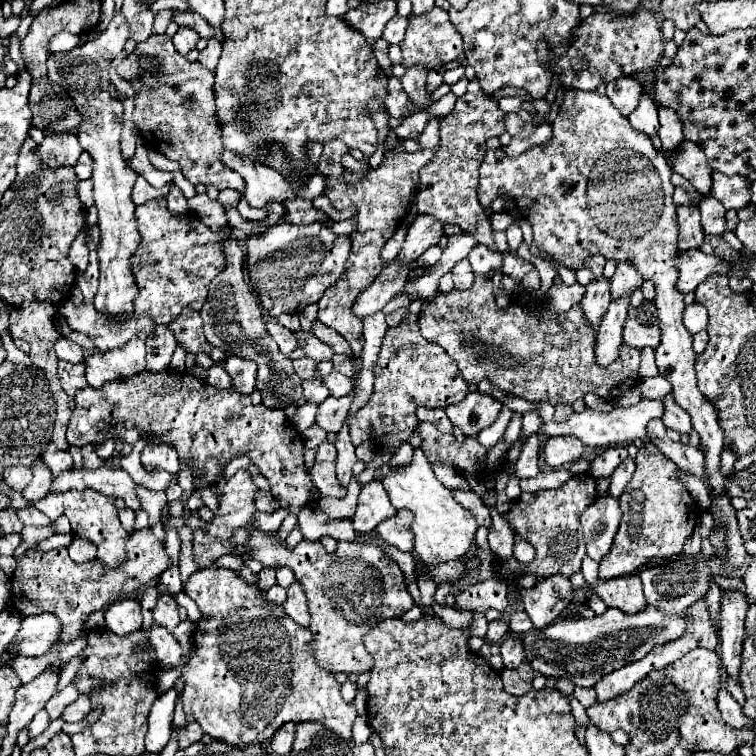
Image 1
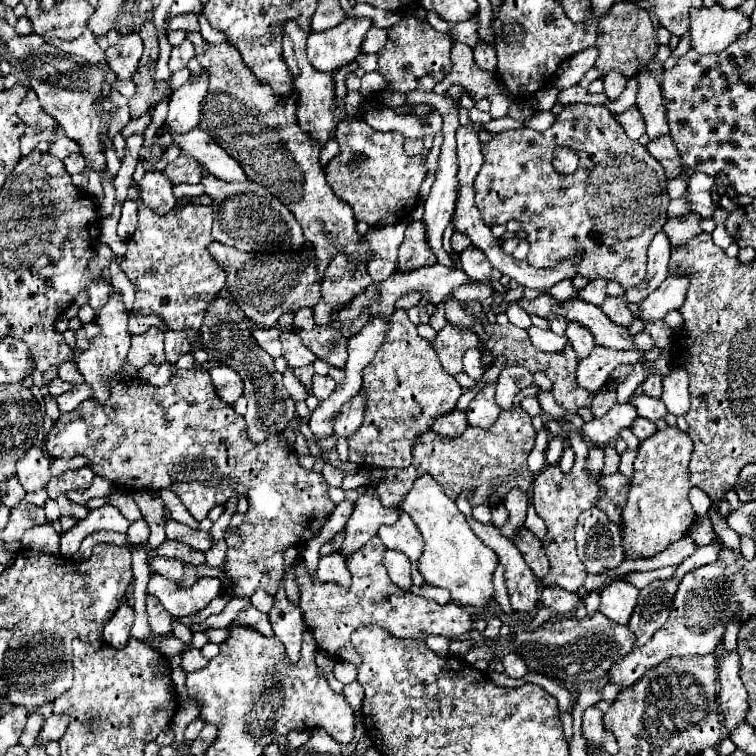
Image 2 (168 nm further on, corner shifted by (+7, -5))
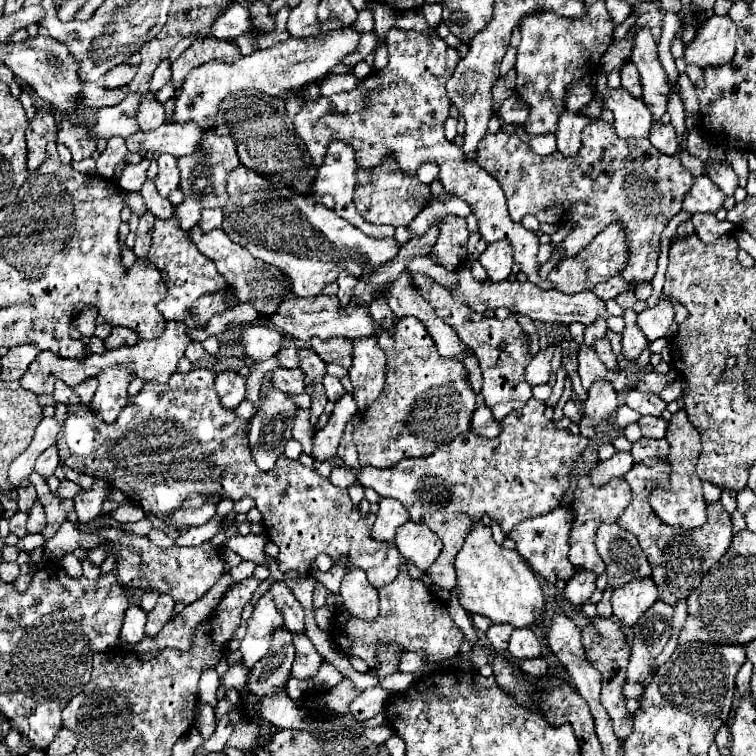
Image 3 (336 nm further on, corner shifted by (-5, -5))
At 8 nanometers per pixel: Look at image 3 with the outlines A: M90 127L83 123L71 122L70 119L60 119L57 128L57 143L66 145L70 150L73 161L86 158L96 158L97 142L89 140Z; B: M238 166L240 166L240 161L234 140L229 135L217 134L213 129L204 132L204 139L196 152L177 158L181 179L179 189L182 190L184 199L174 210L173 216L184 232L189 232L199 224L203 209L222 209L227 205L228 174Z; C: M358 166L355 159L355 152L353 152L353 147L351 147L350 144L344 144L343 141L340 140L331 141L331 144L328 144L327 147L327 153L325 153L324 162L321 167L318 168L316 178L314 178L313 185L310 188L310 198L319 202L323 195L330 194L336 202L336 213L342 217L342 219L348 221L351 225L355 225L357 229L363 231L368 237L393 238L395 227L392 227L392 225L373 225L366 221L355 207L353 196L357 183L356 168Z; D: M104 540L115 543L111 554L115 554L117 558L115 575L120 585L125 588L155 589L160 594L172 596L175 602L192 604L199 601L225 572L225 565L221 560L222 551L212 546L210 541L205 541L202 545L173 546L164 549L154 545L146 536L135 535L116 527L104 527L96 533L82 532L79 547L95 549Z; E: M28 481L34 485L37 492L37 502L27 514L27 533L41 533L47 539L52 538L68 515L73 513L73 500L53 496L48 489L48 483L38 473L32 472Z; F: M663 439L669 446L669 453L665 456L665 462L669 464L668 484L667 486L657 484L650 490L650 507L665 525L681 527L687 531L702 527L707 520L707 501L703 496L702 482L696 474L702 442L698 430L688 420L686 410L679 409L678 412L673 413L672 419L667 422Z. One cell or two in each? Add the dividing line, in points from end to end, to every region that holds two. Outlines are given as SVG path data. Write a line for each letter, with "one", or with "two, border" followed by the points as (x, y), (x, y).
A: one
B: one
C: one
D: one
E: two, border (37, 502), (43, 507), (46, 519), (41, 530), (42, 533)
F: one

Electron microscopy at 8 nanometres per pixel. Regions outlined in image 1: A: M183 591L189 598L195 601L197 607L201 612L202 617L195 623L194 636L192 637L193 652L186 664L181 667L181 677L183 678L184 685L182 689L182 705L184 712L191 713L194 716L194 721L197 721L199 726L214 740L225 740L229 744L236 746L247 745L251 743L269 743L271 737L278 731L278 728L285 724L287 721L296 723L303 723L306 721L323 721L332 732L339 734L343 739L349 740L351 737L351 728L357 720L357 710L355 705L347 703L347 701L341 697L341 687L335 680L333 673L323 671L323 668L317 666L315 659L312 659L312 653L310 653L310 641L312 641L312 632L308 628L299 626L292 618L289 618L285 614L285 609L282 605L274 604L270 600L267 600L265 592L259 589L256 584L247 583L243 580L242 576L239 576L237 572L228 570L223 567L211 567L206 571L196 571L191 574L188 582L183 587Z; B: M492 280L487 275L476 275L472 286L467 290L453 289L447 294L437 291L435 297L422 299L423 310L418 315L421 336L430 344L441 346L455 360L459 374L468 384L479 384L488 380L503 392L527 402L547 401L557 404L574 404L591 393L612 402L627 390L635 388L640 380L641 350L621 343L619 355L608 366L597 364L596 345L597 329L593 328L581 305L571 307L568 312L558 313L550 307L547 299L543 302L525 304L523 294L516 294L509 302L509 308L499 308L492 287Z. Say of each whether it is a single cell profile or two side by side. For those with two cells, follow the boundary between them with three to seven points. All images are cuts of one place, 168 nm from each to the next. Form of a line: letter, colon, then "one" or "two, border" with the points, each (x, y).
A: one
B: one

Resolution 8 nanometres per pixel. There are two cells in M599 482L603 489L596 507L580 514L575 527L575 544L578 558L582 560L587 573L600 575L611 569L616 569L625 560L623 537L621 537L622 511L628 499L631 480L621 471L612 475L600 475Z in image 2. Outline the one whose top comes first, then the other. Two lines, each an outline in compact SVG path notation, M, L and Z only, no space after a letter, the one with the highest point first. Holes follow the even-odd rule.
M616 471L612 475L600 475L599 482L603 496L600 497L596 508L607 514L618 528L623 527L622 511L628 499L631 480L621 471Z
M596 507L580 514L575 544L578 558L592 575L616 569L625 560L621 528Z

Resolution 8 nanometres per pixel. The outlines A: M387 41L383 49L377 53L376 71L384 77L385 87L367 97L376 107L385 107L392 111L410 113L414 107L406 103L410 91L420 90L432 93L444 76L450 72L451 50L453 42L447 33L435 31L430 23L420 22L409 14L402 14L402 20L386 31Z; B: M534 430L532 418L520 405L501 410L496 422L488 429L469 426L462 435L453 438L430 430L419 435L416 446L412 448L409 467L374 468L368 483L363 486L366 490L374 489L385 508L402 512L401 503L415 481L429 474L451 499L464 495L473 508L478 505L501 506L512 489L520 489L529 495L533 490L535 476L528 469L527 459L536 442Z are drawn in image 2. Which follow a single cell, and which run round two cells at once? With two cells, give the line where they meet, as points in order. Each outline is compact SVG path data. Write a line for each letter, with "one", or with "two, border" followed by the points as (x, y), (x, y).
A: one
B: one

